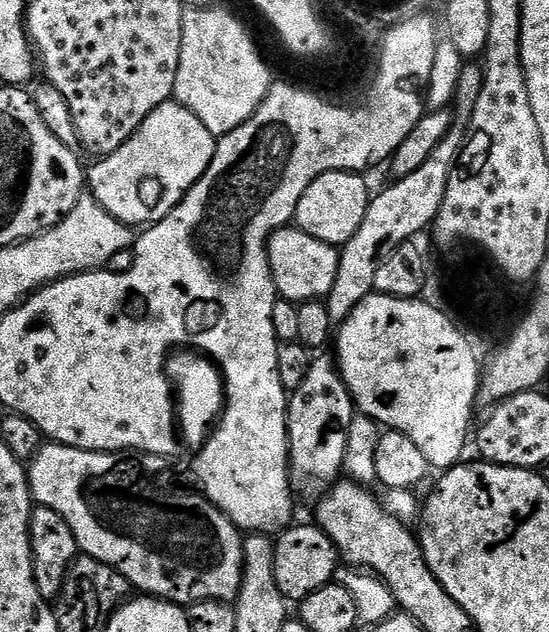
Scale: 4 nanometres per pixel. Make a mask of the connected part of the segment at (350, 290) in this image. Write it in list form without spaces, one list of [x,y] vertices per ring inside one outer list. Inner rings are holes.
[[[468,62],[461,67],[460,77],[454,93],[454,120],[451,130],[442,138],[442,142],[414,170],[414,174],[401,176],[395,181],[393,188],[384,188],[368,201],[366,218],[362,218],[362,226],[358,226],[358,234],[350,238],[339,249],[338,278],[326,297],[328,313],[333,325],[343,324],[346,318],[366,297],[373,295],[374,277],[378,275],[378,266],[400,244],[409,243],[424,227],[435,225],[436,215],[440,212],[442,198],[446,198],[446,182],[450,182],[450,174],[460,159],[460,149],[466,139],[465,125],[471,121],[474,106],[478,106],[478,94],[482,94],[484,85],[484,69],[479,63]]]

